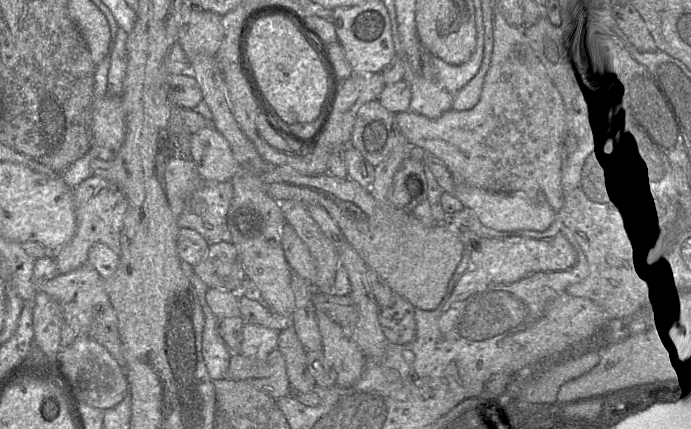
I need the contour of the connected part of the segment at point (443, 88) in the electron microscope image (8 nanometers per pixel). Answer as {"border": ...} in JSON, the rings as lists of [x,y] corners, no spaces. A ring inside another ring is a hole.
{"border":[[[483,13],[475,14],[476,23],[476,47],[470,58],[460,65],[452,65],[444,62],[437,56],[422,48],[422,69],[412,83],[409,111],[425,116],[429,119],[437,119],[445,112],[452,109],[455,94],[465,86],[477,73],[484,54],[484,22]]]}

